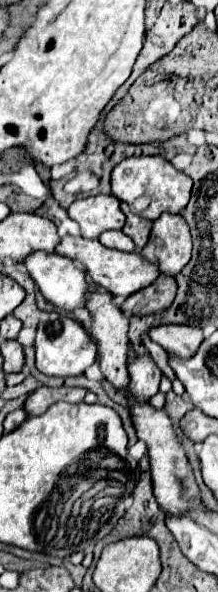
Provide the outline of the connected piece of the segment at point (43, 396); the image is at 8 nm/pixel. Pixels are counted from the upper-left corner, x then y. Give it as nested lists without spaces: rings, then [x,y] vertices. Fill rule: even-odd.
[[[41,387],[35,393],[31,393],[25,401],[25,411],[27,415],[41,415],[47,411],[49,405],[57,401],[67,401],[67,403],[79,403],[85,397],[85,389],[79,387]]]

